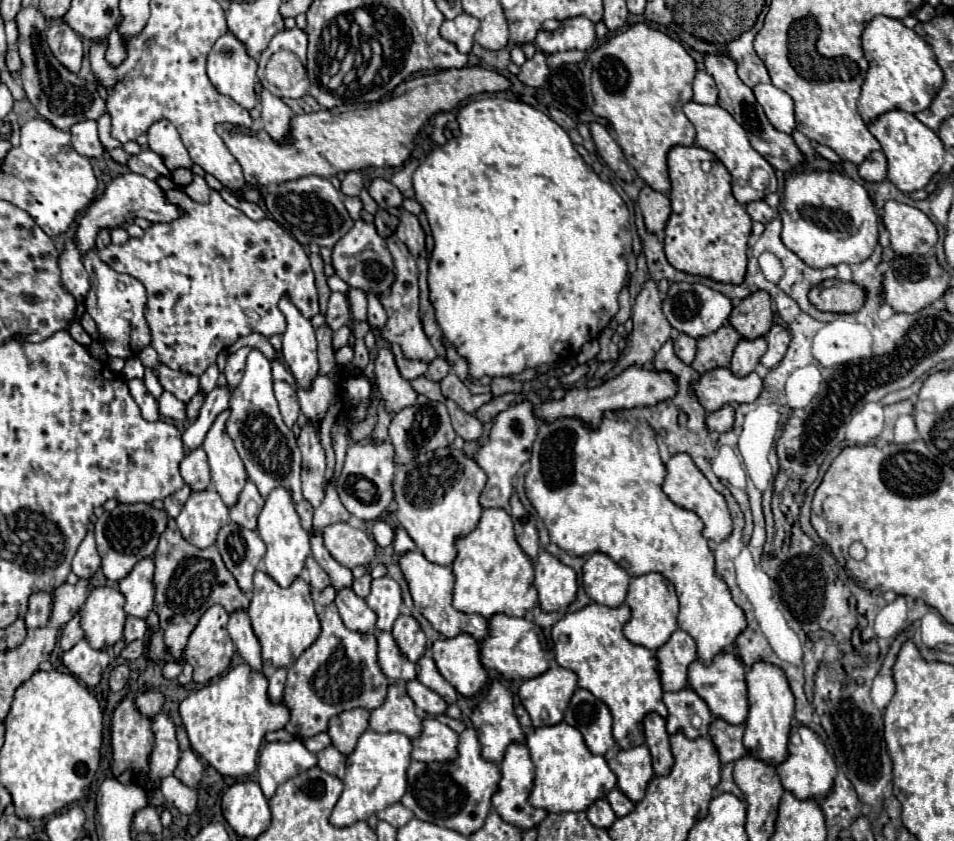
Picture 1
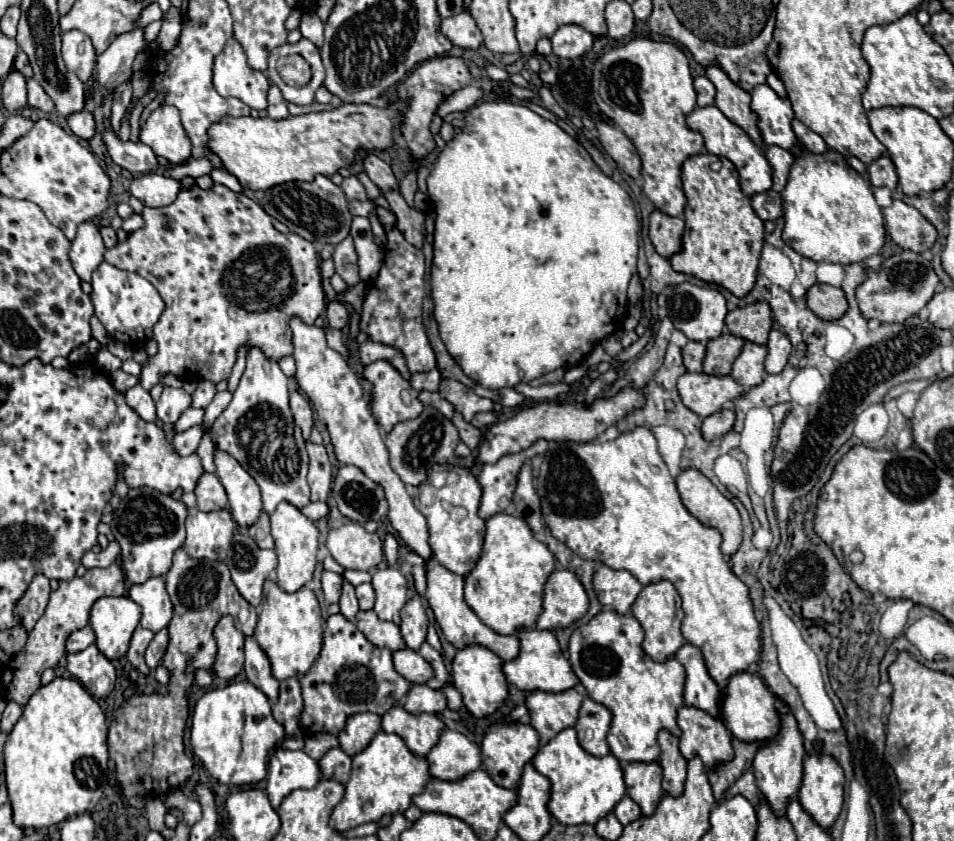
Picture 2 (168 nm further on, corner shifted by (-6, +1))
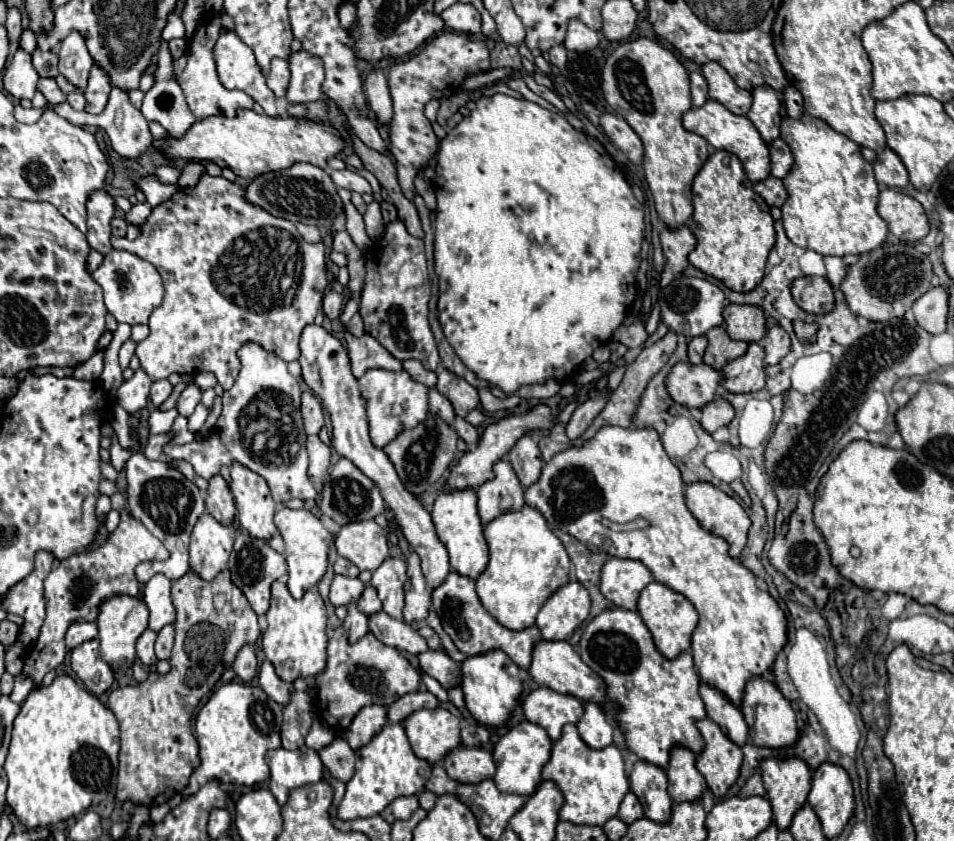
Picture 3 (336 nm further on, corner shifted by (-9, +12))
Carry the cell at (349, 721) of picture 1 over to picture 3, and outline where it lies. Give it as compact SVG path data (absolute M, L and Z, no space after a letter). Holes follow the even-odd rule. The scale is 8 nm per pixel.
M367 705L363 707L349 729L345 731L347 743L357 751L359 747L365 747L387 723L387 709L383 705Z

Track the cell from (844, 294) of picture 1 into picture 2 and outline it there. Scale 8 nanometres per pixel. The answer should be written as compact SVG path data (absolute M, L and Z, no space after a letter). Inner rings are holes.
M814 284L806 292L806 306L822 320L838 320L848 310L844 290L830 284Z

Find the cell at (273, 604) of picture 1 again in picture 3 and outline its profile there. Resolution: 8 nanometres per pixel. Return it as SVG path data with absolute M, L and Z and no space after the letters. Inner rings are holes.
M275 581L271 587L271 607L267 611L267 631L263 633L263 653L265 659L275 667L277 675L283 681L295 681L295 679L311 679L323 671L327 665L327 611L323 605L323 599L319 593L305 593L303 599L293 599L287 585L281 581Z

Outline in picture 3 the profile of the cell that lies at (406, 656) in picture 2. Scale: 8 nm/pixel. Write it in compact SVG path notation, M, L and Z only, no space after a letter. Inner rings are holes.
M439 651L421 653L419 655L419 665L427 675L437 679L443 685L445 691L453 689L459 683L461 665L455 663L453 659L449 659L445 653L439 653Z

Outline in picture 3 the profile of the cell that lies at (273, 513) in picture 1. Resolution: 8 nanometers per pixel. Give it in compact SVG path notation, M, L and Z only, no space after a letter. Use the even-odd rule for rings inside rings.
M281 509L275 513L275 525L277 525L277 529L285 541L285 561L289 565L287 587L295 599L301 599L325 575L329 545L333 541L333 535L307 509Z

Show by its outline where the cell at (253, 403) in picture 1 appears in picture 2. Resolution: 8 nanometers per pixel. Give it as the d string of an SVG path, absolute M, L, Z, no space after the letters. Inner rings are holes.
M252 348L248 352L246 370L234 398L210 426L210 436L218 448L230 452L256 480L262 490L264 510L268 514L272 514L282 500L288 500L296 508L304 508L310 502L306 482L308 454L302 432L294 424L288 406L288 378L280 370L278 362L264 358L262 350Z

